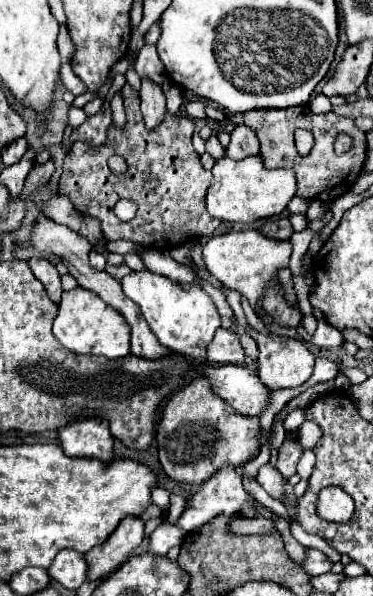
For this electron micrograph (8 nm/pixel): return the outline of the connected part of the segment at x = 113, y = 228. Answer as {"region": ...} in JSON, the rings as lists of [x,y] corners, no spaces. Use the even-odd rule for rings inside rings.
{"region":[[[123,86],[123,100],[127,128],[117,130],[111,126],[107,144],[103,146],[75,142],[63,164],[59,196],[67,196],[71,204],[81,210],[81,214],[89,214],[101,220],[103,234],[109,240],[123,238],[141,246],[169,250],[177,244],[197,240],[201,236],[213,236],[213,232],[221,226],[221,220],[211,218],[205,208],[205,194],[211,184],[211,172],[201,166],[199,154],[193,150],[193,120],[183,112],[177,116],[167,114],[165,122],[161,122],[157,130],[147,132],[139,110],[139,96],[129,86]],[[113,154],[123,156],[129,166],[123,176],[115,176],[107,168],[107,158]],[[119,198],[127,198],[137,204],[137,214],[133,220],[119,222],[113,214],[113,204]]]}

